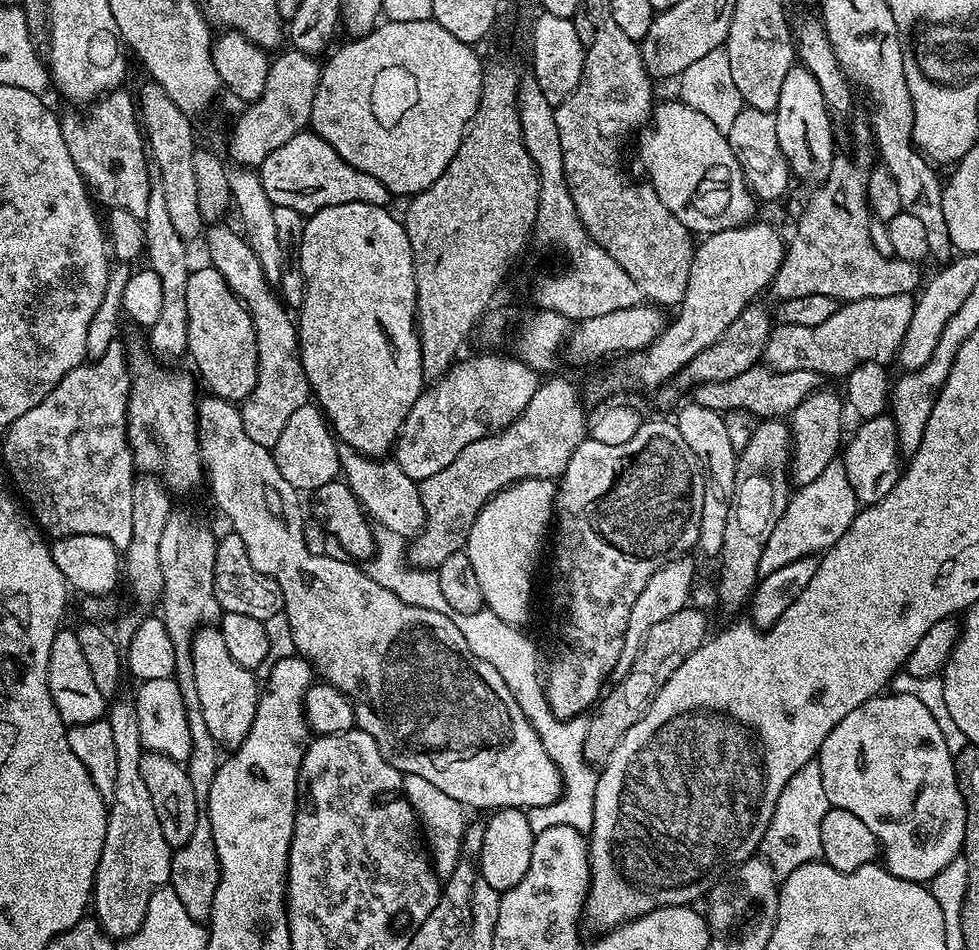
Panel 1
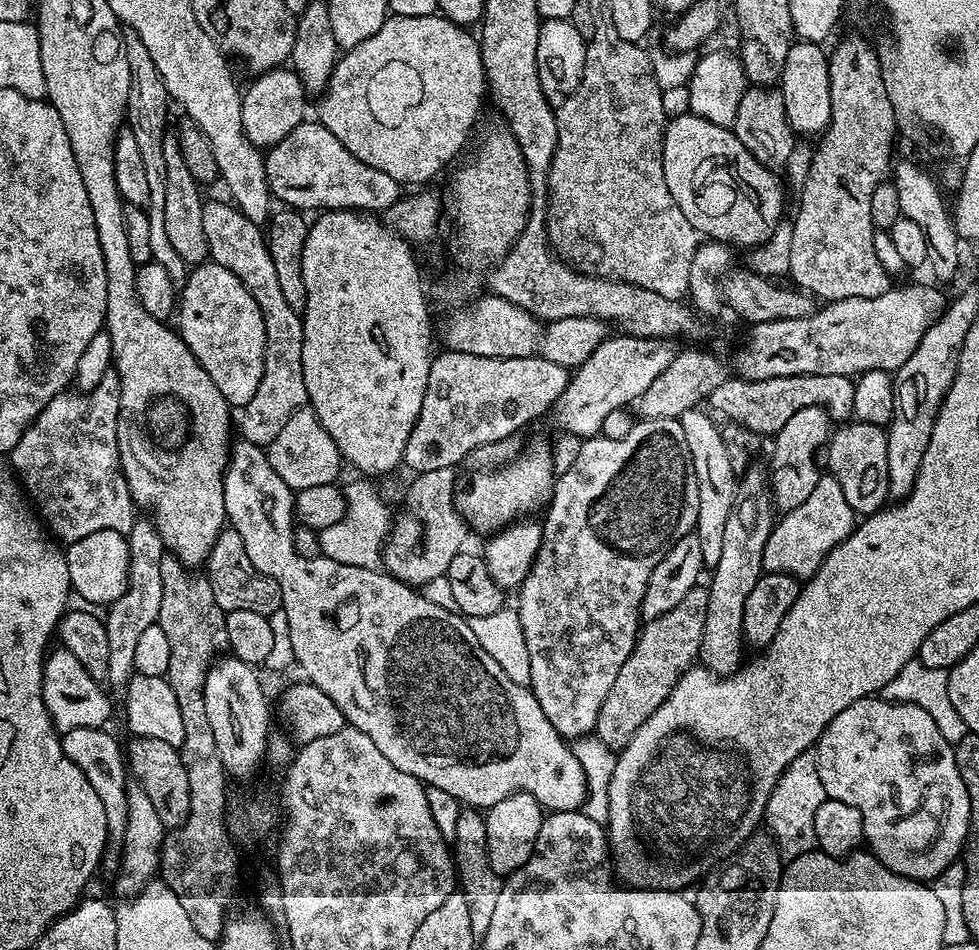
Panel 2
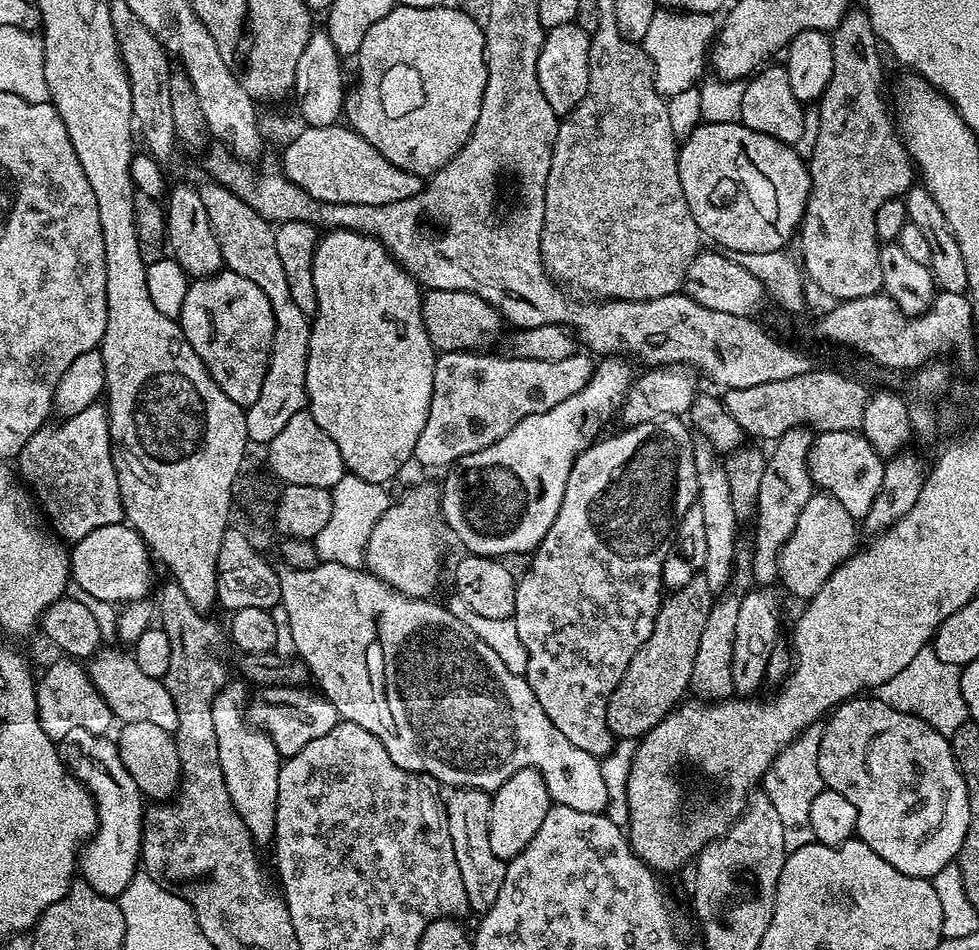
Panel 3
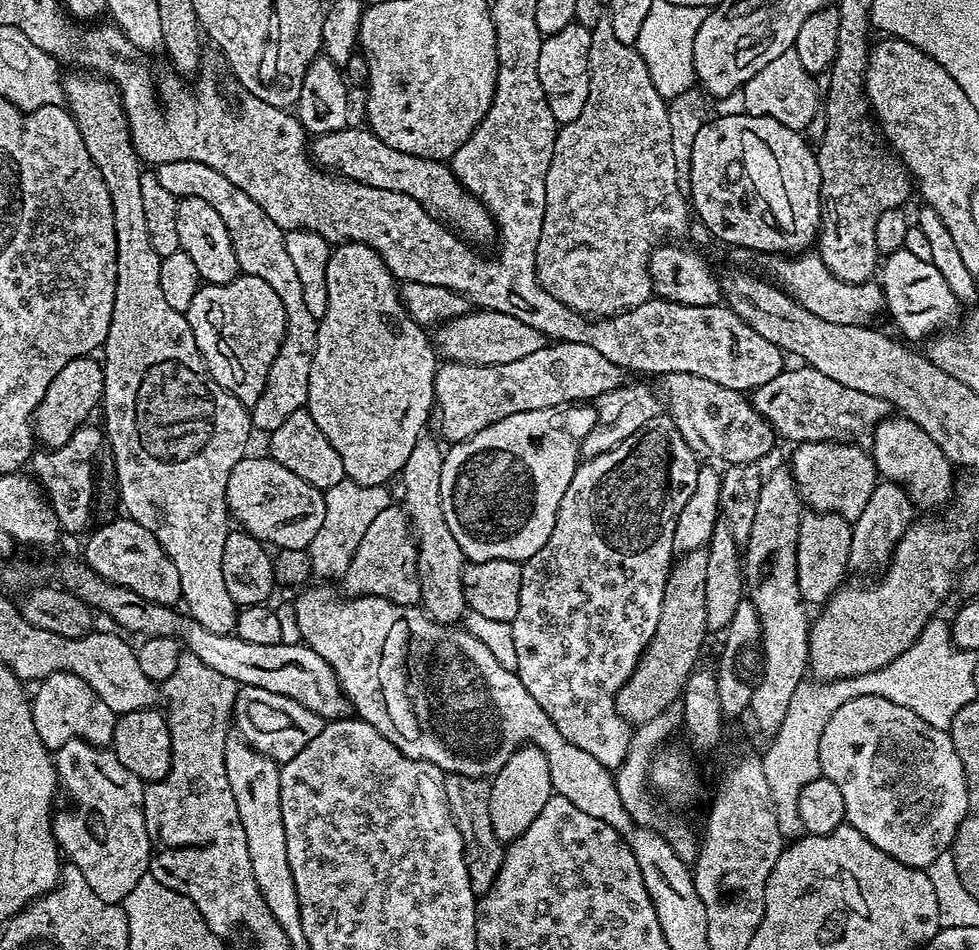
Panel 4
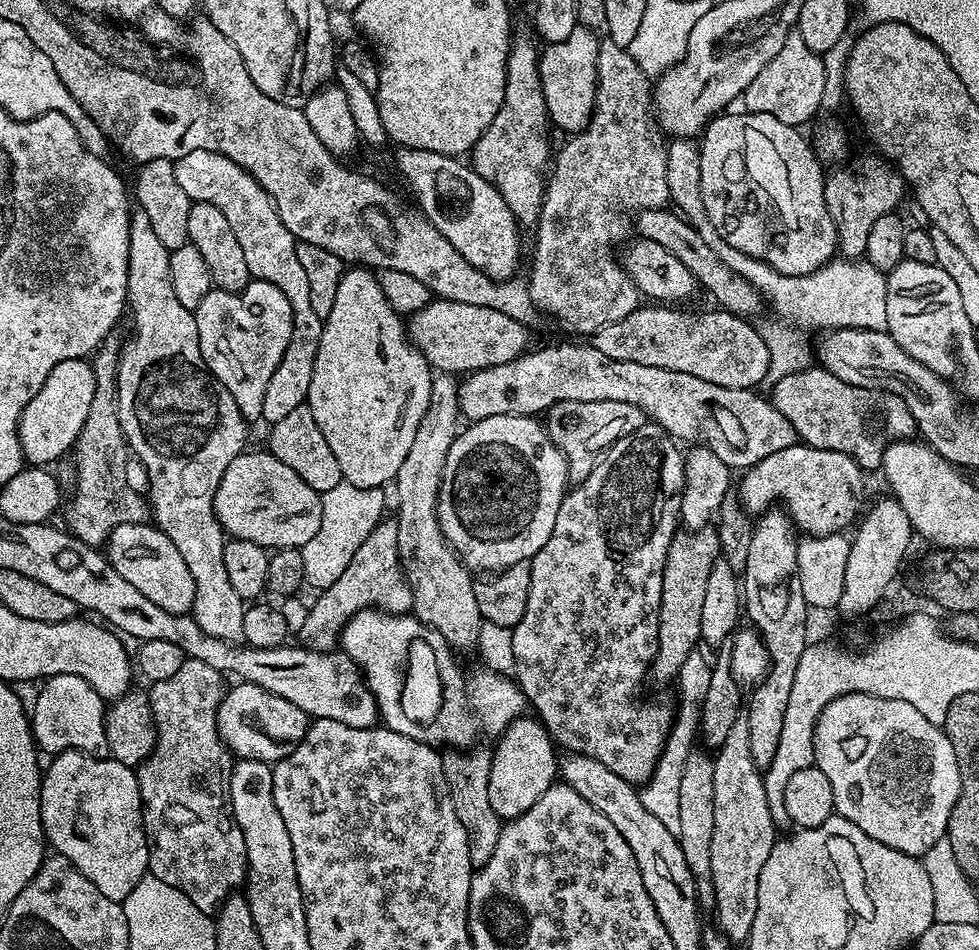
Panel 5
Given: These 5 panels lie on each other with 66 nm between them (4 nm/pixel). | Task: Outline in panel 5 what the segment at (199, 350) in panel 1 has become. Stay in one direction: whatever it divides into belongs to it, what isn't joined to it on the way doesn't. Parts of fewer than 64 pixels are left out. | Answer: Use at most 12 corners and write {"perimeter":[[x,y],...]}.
{"perimeter":[[251,279],[194,309],[206,366],[259,421],[286,354],[286,294]]}

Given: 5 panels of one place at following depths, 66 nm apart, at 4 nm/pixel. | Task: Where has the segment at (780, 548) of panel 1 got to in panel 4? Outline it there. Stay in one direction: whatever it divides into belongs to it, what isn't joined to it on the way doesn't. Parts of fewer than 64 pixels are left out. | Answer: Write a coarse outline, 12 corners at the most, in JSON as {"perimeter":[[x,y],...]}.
{"perimeter":[[832,512],[800,521],[796,578],[805,605],[845,583],[852,525]]}

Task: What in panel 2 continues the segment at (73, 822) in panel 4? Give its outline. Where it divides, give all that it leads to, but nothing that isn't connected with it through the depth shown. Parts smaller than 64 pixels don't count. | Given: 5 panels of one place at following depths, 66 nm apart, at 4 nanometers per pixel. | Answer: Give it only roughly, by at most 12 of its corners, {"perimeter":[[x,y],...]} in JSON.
{"perimeter":[[107,727],[63,733],[66,758],[102,798],[109,837],[124,838],[130,772]]}

